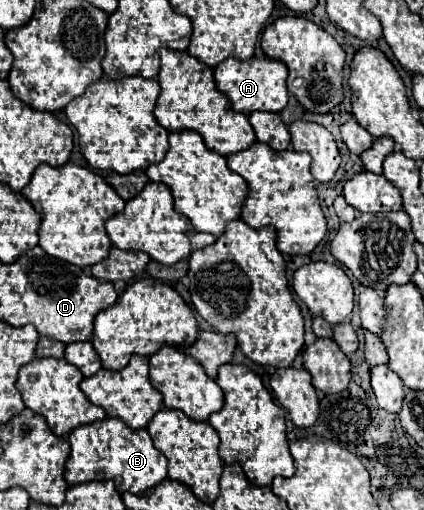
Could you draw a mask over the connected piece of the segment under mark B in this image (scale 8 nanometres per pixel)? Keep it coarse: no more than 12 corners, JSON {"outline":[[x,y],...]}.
{"outline":[[118,418],[70,432],[68,484],[154,488],[168,460]]}

